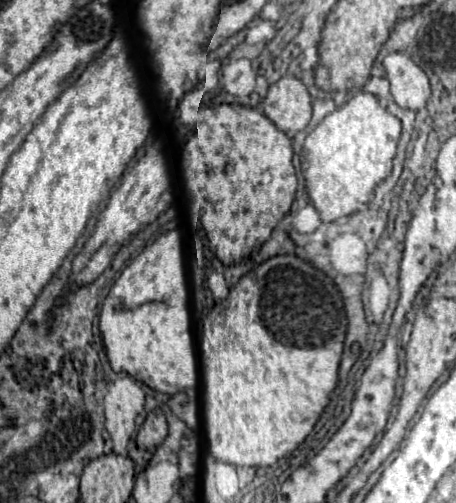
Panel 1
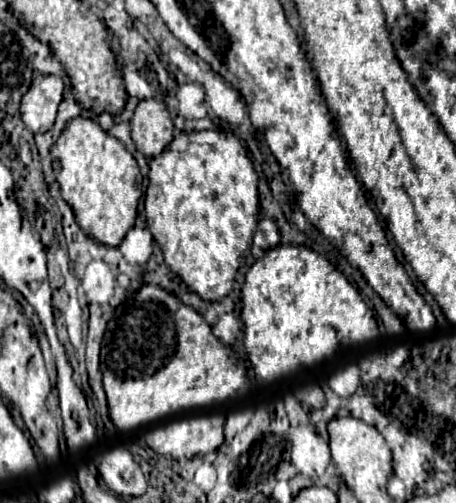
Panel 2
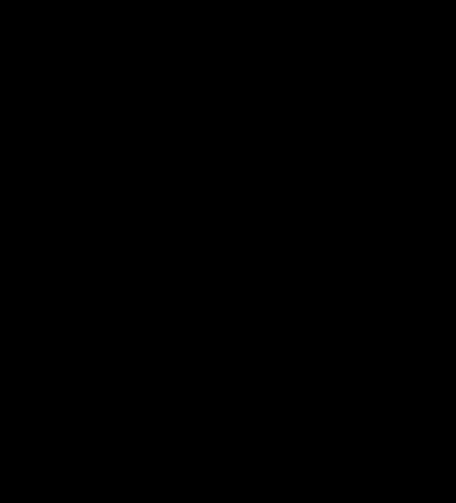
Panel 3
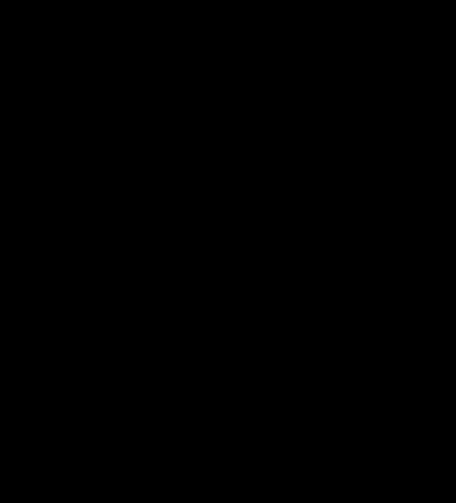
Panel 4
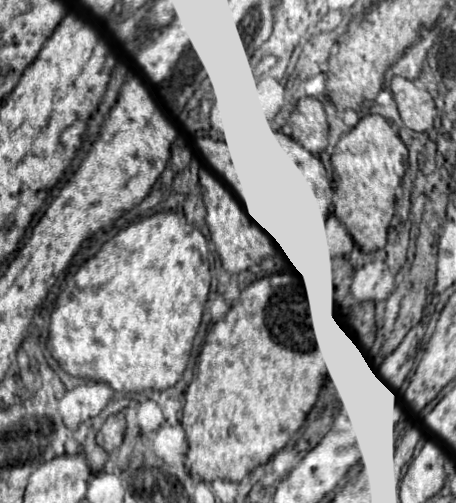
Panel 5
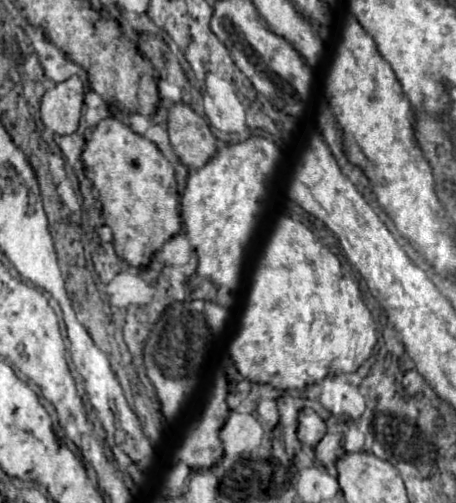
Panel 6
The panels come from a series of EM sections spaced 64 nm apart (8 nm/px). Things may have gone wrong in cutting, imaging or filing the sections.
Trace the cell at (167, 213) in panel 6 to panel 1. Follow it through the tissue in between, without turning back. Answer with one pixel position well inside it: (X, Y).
(352, 151)

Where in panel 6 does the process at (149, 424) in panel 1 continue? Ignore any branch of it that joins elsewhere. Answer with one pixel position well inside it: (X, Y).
(311, 429)

